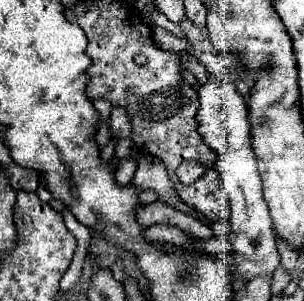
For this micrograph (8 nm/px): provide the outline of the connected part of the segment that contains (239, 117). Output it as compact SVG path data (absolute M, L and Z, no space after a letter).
M200 52L198 60L206 66L208 82L198 90L198 132L204 142L218 154L218 172L220 180L230 196L232 218L230 218L230 236L228 240L234 246L231 256L236 262L236 276L244 282L260 274L272 274L280 264L278 250L274 244L274 226L268 212L268 204L262 198L262 184L258 174L256 156L250 148L250 122L244 96L236 90L234 80L244 76L244 68L236 60L236 54L208 54Z

